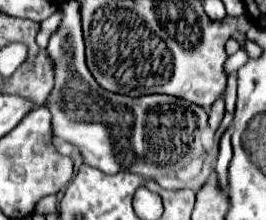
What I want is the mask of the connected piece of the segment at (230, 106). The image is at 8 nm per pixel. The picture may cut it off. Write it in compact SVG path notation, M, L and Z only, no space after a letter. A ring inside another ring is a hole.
M229 74L227 78L227 88L223 92L223 98L225 98L225 104L227 104L227 110L233 112L235 110L237 101L237 76L235 74Z

